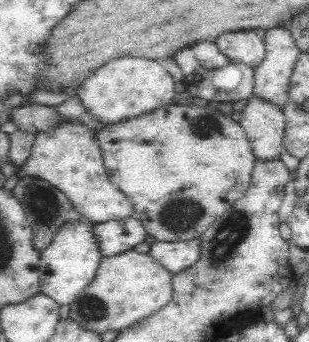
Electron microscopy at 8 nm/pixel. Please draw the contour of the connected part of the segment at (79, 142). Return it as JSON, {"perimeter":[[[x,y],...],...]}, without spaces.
{"perimeter":[[[62,119],[58,126],[34,133],[30,156],[24,166],[17,170],[17,176],[38,176],[58,187],[68,195],[82,217],[97,223],[132,217],[134,203],[129,196],[112,184],[104,166],[104,157],[98,143],[97,129],[88,128],[82,122]]]}

